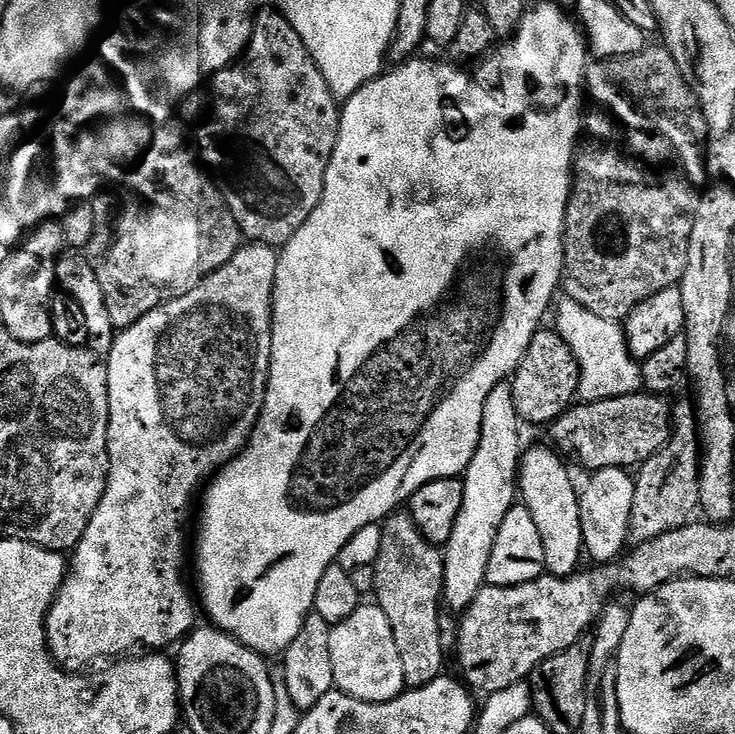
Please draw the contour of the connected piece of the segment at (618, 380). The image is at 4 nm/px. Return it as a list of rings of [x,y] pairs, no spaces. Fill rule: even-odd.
[[[567,298],[555,305],[554,316],[555,312],[555,331],[560,333],[566,346],[570,346],[580,367],[578,396],[583,403],[593,404],[641,391],[640,364],[630,354],[623,327],[617,321],[598,318],[598,314],[590,314],[586,306],[578,306],[578,302]]]

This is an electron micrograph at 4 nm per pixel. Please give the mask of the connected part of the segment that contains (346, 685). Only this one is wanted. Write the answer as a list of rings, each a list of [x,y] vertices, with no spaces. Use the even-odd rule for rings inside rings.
[[[361,603],[360,608],[346,618],[346,622],[333,627],[330,662],[334,666],[336,688],[362,702],[388,703],[406,688],[394,630],[390,630],[390,621],[375,603]]]

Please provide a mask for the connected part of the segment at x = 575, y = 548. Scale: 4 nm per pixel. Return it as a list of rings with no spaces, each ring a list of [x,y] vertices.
[[[545,444],[523,449],[518,473],[518,496],[530,510],[538,526],[542,550],[546,553],[545,573],[550,576],[574,576],[581,567],[580,556],[582,560],[585,555],[580,493],[578,484],[572,481],[572,476],[564,465],[565,457],[555,447]]]

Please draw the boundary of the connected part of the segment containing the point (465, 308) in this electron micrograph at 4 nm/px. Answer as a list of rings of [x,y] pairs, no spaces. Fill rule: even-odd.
[[[536,4],[533,8],[531,5],[525,11],[514,35],[505,43],[509,44],[504,48],[504,56],[506,59],[512,60],[512,72],[506,73],[501,78],[500,93],[497,96],[490,89],[483,88],[478,81],[471,80],[460,69],[463,67],[457,66],[455,63],[445,62],[443,59],[440,61],[413,58],[404,61],[403,64],[395,65],[391,69],[393,72],[385,71],[377,76],[375,80],[363,85],[348,100],[343,101],[340,114],[340,133],[338,134],[338,142],[334,146],[334,154],[330,158],[330,166],[326,166],[326,182],[322,190],[322,198],[318,202],[314,214],[310,214],[310,218],[306,218],[306,222],[300,227],[298,234],[294,234],[294,238],[290,238],[287,244],[283,245],[278,252],[276,285],[272,295],[272,365],[268,371],[268,389],[266,390],[266,398],[260,411],[260,417],[256,423],[256,428],[252,431],[252,439],[248,441],[244,451],[239,456],[235,456],[228,464],[225,464],[203,489],[202,503],[198,508],[200,529],[197,530],[196,536],[194,532],[194,560],[196,556],[196,584],[194,580],[194,588],[198,593],[199,607],[202,609],[203,615],[205,612],[212,619],[209,621],[215,627],[226,635],[233,636],[239,644],[246,645],[252,652],[258,652],[265,658],[271,658],[275,652],[276,655],[285,652],[290,646],[290,642],[294,642],[294,638],[298,638],[298,630],[302,630],[305,616],[309,615],[314,609],[314,594],[318,590],[318,582],[322,582],[322,574],[326,574],[326,570],[331,564],[339,561],[342,546],[346,546],[346,542],[350,542],[350,538],[354,534],[358,534],[358,530],[362,530],[362,526],[380,524],[387,520],[399,509],[396,508],[399,504],[400,507],[407,505],[408,499],[422,486],[426,486],[426,482],[434,482],[451,476],[459,477],[467,472],[470,462],[478,450],[480,431],[482,430],[482,414],[486,410],[486,398],[490,398],[490,394],[496,387],[505,383],[515,373],[534,338],[534,334],[541,331],[543,324],[540,323],[543,322],[544,315],[547,312],[549,315],[550,309],[557,299],[558,289],[561,287],[564,278],[564,219],[568,210],[568,195],[572,192],[572,170],[578,145],[582,140],[582,129],[584,128],[582,108],[580,112],[580,96],[582,100],[582,93],[585,91],[584,73],[588,71],[590,63],[590,49],[586,43],[586,37],[579,23],[571,15],[569,16],[556,4]]]

